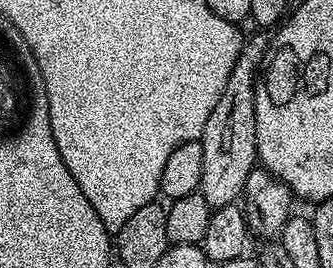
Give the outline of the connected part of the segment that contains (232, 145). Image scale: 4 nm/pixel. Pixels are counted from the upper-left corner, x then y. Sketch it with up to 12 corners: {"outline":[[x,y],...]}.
{"outline":[[266,34],[244,42],[209,121],[198,194],[236,202],[257,167],[255,81]]}

